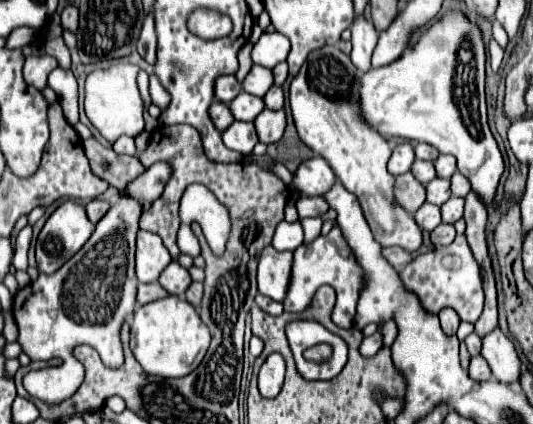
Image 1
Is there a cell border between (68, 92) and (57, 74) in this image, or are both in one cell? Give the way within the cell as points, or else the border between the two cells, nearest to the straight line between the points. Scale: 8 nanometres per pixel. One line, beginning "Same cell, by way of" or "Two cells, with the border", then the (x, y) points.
Same cell, by way of (63, 83)

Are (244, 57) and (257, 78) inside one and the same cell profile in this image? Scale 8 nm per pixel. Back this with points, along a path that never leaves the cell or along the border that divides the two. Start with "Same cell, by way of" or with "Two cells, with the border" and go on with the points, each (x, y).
Two cells, with the border (241, 82), (247, 77), (247, 74), (249, 74), (251, 68), (254, 65)

